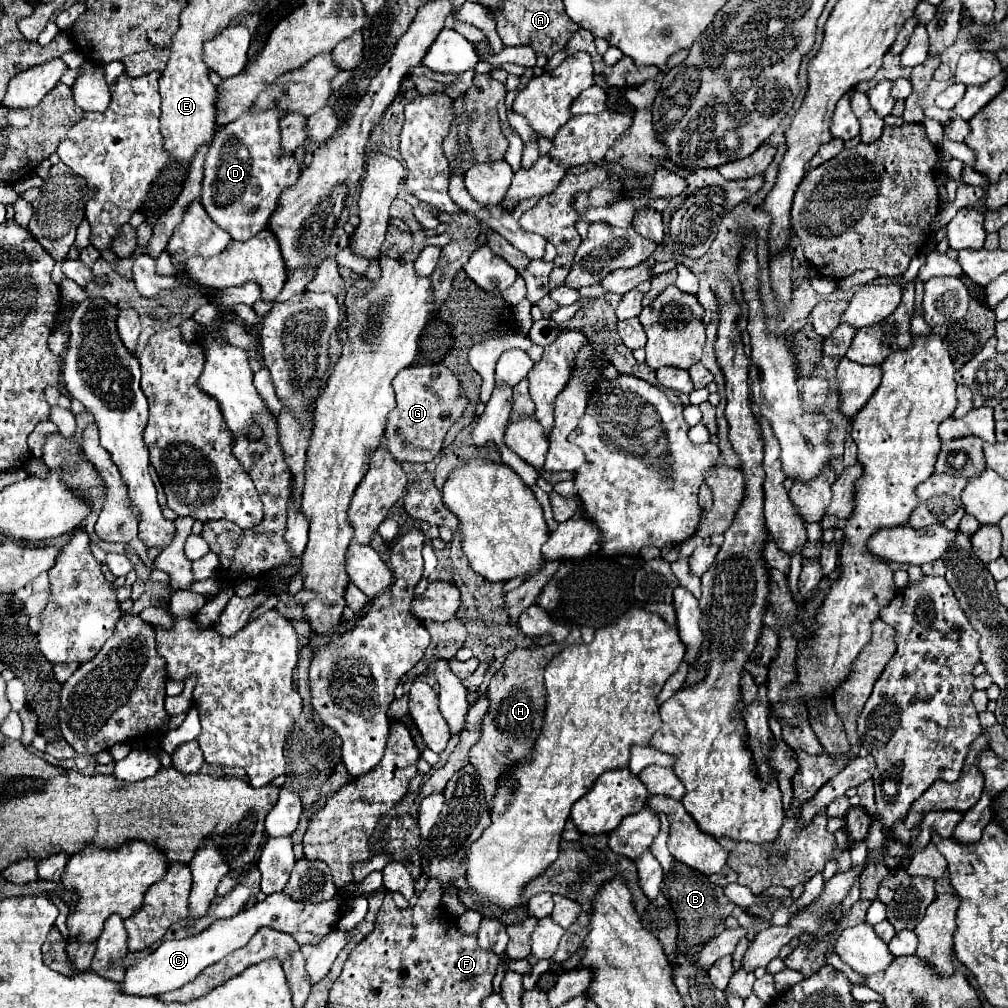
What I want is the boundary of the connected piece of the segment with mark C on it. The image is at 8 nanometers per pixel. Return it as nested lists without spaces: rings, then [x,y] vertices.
[[[338,890],[332,900],[326,900],[320,904],[296,902],[286,892],[274,892],[264,902],[256,902],[252,908],[242,910],[232,918],[216,920],[196,936],[190,936],[184,940],[164,940],[156,952],[138,960],[136,966],[126,970],[122,992],[134,994],[134,996],[158,996],[158,994],[182,988],[184,984],[192,982],[206,966],[216,964],[230,952],[246,946],[262,926],[270,926],[286,934],[312,932],[312,934],[324,936],[336,928],[338,920],[346,914],[346,910],[348,910],[348,896],[342,890]]]

